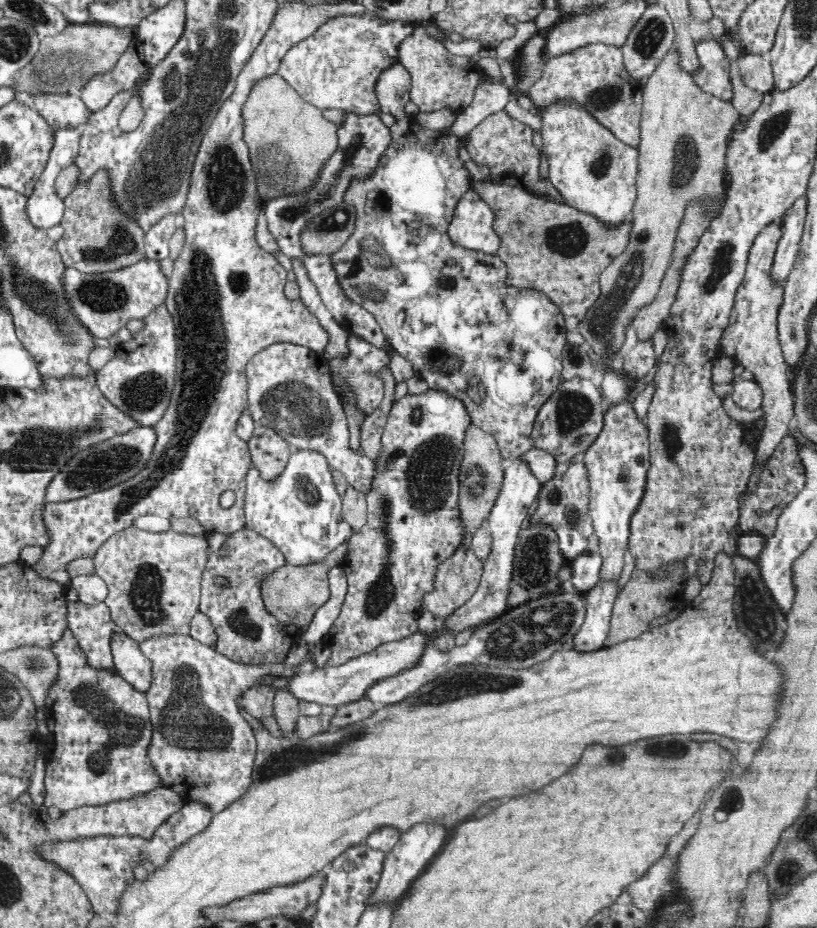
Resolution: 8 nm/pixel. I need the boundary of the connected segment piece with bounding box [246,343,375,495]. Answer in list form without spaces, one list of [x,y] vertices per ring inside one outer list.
[[[281,343],[267,346],[246,366],[247,406],[254,422],[274,429],[290,446],[324,454],[330,470],[340,471],[362,494],[368,494],[375,464],[349,445],[349,422],[335,392],[331,368],[322,352]]]

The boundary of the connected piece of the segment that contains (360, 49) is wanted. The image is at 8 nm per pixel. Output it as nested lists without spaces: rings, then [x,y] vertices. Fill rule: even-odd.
[[[368,10],[361,15],[332,17],[284,54],[278,73],[316,108],[347,108],[357,110],[357,114],[371,114],[381,110],[374,90],[378,74],[399,60],[398,44],[412,30],[414,25],[411,23],[384,20]]]

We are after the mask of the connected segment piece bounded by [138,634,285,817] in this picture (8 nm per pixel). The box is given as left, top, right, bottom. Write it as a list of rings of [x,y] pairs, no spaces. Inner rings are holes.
[[[158,634],[151,635],[150,638],[144,638],[138,642],[140,649],[146,655],[146,658],[150,659],[152,663],[152,682],[150,688],[146,692],[147,701],[149,702],[149,713],[152,721],[152,736],[148,748],[150,762],[153,762],[153,766],[156,766],[157,776],[159,780],[163,782],[164,788],[171,788],[173,792],[179,794],[182,798],[186,799],[202,799],[202,805],[210,808],[212,817],[218,815],[220,811],[226,810],[226,807],[231,803],[236,802],[238,798],[242,798],[242,794],[248,788],[250,788],[250,782],[252,778],[252,772],[254,768],[254,756],[256,756],[256,734],[252,731],[252,727],[248,722],[240,715],[238,708],[236,708],[236,696],[240,695],[240,692],[248,686],[254,686],[256,682],[265,679],[268,675],[270,677],[281,677],[285,674],[284,662],[258,662],[258,663],[246,663],[246,662],[234,662],[233,659],[228,658],[224,654],[220,654],[215,647],[208,646],[205,643],[198,642],[198,639],[192,638],[188,634]]]

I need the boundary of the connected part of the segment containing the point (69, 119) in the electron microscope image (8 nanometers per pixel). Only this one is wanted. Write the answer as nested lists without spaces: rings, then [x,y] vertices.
[[[42,94],[32,100],[40,115],[44,116],[47,125],[55,134],[60,129],[73,129],[84,125],[91,111],[84,106],[79,96],[56,96],[56,94]]]

